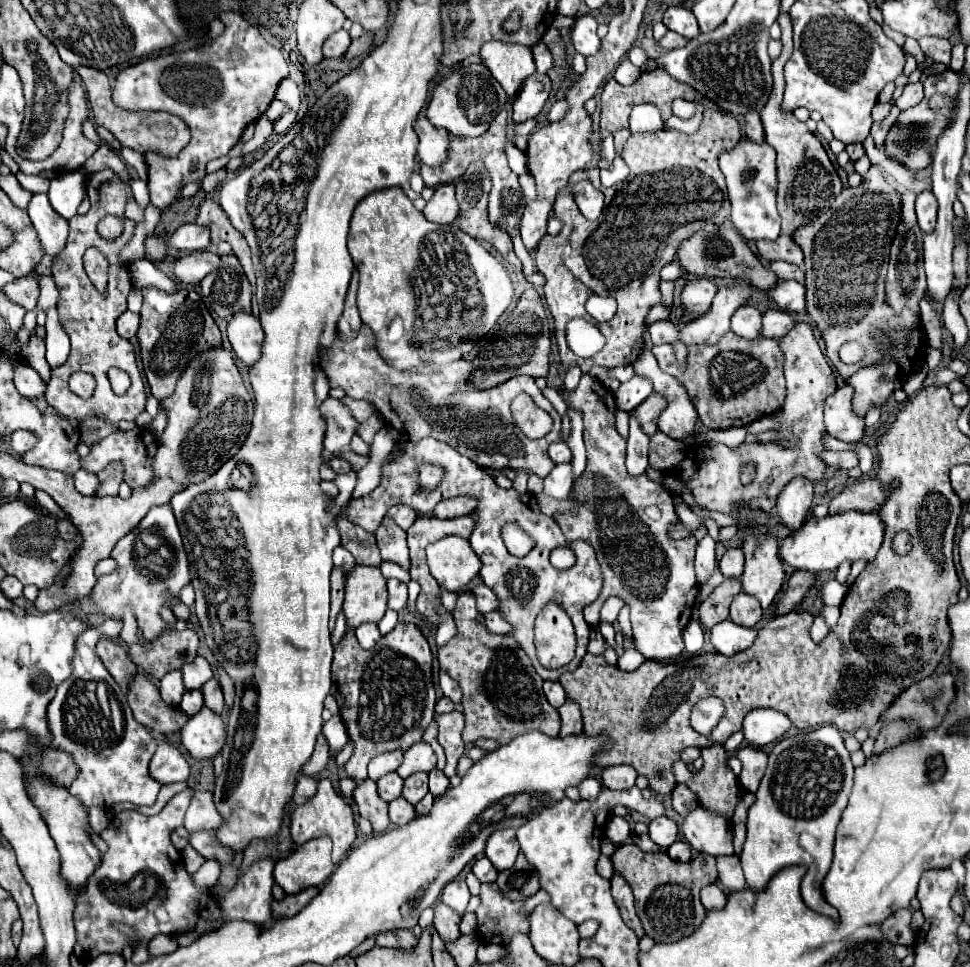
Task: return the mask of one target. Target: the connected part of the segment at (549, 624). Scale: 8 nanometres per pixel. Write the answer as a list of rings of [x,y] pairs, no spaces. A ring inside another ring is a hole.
[[[550,604],[536,622],[536,652],[546,668],[562,668],[572,662],[576,650],[574,626],[566,612]]]

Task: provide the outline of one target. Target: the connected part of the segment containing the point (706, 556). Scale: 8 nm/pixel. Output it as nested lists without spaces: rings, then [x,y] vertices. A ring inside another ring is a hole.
[[[705,536],[697,542],[695,552],[695,572],[700,584],[704,584],[716,568],[716,554],[714,554],[714,540],[710,536]]]

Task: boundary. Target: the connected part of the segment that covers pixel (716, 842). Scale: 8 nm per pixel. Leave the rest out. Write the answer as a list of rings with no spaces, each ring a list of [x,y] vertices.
[[[698,806],[692,810],[680,828],[682,838],[698,852],[712,856],[730,856],[732,848],[732,826],[726,816],[712,814]]]

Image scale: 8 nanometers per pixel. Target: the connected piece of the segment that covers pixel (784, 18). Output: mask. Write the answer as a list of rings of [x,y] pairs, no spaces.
[[[788,14],[778,16],[778,24],[782,28],[780,40],[782,40],[784,48],[782,48],[780,58],[776,58],[772,62],[774,88],[772,88],[770,100],[766,102],[764,110],[760,112],[760,120],[764,126],[766,144],[770,144],[778,154],[778,160],[776,160],[776,164],[778,164],[778,212],[782,216],[782,232],[776,240],[756,240],[756,248],[758,248],[758,254],[768,262],[784,260],[784,262],[802,266],[804,254],[802,254],[800,246],[794,242],[792,234],[802,222],[810,222],[810,218],[818,216],[822,210],[826,210],[826,206],[830,206],[830,202],[834,202],[834,198],[842,190],[842,182],[840,182],[832,162],[828,160],[828,154],[822,148],[820,140],[806,128],[804,122],[796,120],[794,114],[784,114],[780,110],[780,102],[782,102],[782,94],[784,94],[784,64],[792,56],[790,16]]]

